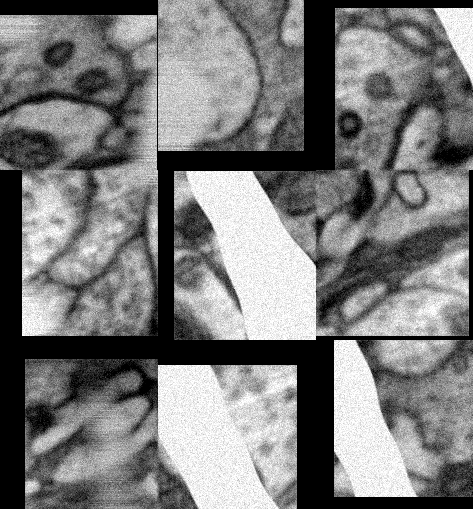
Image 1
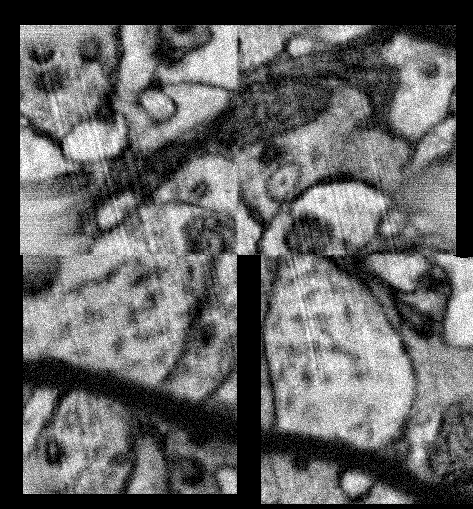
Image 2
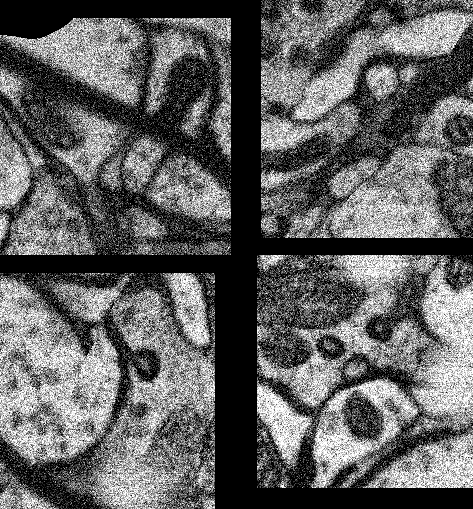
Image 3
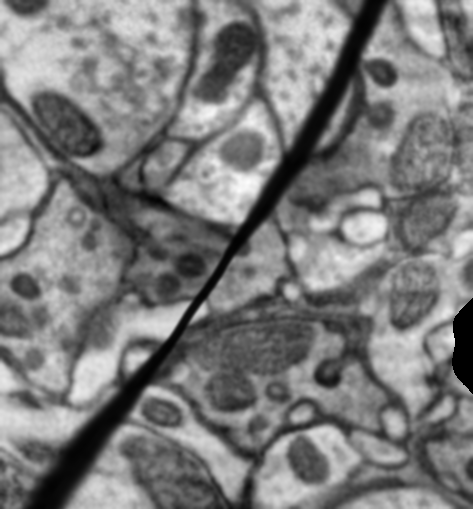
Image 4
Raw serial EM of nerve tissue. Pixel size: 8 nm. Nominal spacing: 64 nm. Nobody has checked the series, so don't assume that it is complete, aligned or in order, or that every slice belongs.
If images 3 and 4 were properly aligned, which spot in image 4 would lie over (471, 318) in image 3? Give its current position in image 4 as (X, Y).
(417, 365)

